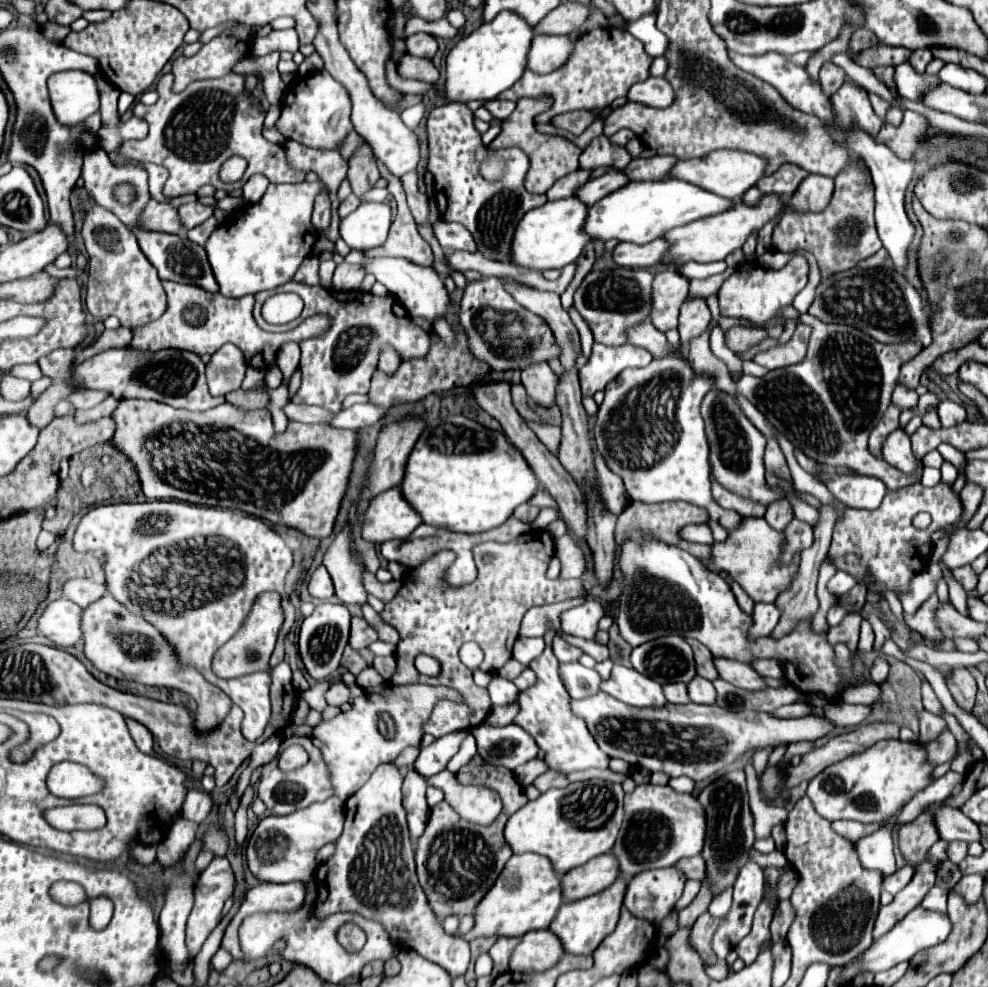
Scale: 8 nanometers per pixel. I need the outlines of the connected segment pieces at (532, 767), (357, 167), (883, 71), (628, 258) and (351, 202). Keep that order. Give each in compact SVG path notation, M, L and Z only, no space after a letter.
M534 758L534 760L528 762L526 766L520 766L518 770L514 770L514 774L516 774L516 778L518 778L518 782L520 782L522 786L528 786L528 784L534 782L536 776L540 776L540 774L546 772L546 770L548 770L548 766L546 766L542 760Z
M368 146L356 152L356 156L350 158L350 168L348 168L348 182L352 186L352 192L362 200L368 190L376 186L380 180L380 170L374 162L374 154Z
M876 66L874 68L874 74L878 80L884 80L886 86L894 88L894 82L892 82L892 74L894 74L894 68L892 66Z
M658 238L644 246L620 242L614 248L614 260L620 266L628 266L628 268L648 268L660 264L662 258L668 254L668 250L670 250L670 242L666 238Z
M350 194L350 198L346 198L340 206L338 206L338 216L340 218L346 218L350 212L354 212L358 208L358 198L354 198L354 194Z

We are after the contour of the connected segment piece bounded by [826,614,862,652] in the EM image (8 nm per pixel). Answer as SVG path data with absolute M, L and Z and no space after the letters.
M848 614L838 626L830 628L828 630L828 644L836 646L838 642L846 644L852 652L858 648L858 634L860 634L860 622L862 622L862 616L858 614Z

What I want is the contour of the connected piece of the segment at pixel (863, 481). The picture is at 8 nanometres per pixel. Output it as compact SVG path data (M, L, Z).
M860 474L828 478L826 486L848 508L864 508L864 510L876 510L888 492L878 478Z

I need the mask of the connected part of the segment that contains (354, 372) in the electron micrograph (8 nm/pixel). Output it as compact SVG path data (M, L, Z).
M294 280L278 286L274 294L278 292L294 292L304 300L304 310L302 314L284 324L284 326L272 326L266 324L266 320L260 316L262 308L262 298L268 298L266 292L256 294L256 306L254 306L254 320L262 330L268 332L284 332L292 330L298 324L302 324L306 318L316 316L316 314L326 314L330 318L330 326L322 336L302 340L302 358L300 358L300 370L302 370L302 386L292 398L292 402L300 404L316 404L332 414L342 410L342 402L350 392L360 392L366 394L370 390L370 378L372 372L376 370L378 362L378 346L400 346L400 350L406 350L406 360L408 358L418 358L428 352L430 346L430 336L424 330L418 330L410 322L410 316L406 310L396 302L392 294L388 296L374 296L366 292L336 292L336 290L324 290L320 286L304 286Z

